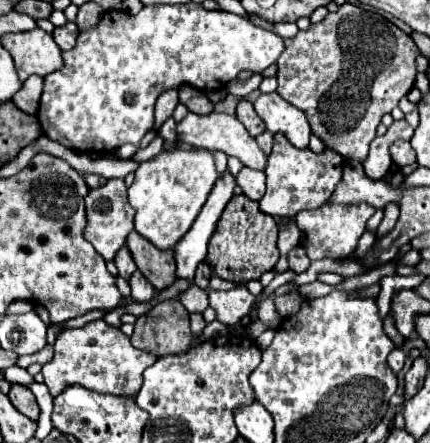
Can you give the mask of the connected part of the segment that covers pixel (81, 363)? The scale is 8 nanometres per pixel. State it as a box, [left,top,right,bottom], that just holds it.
[41,320,157,396]

